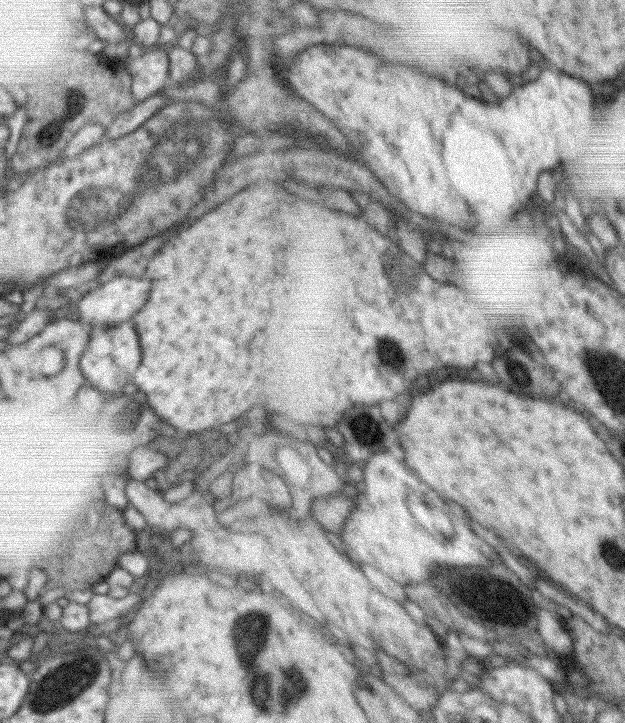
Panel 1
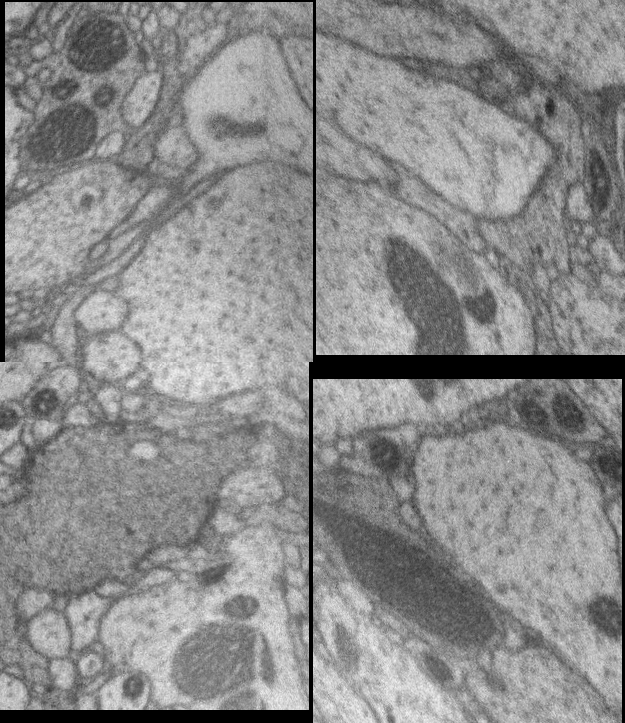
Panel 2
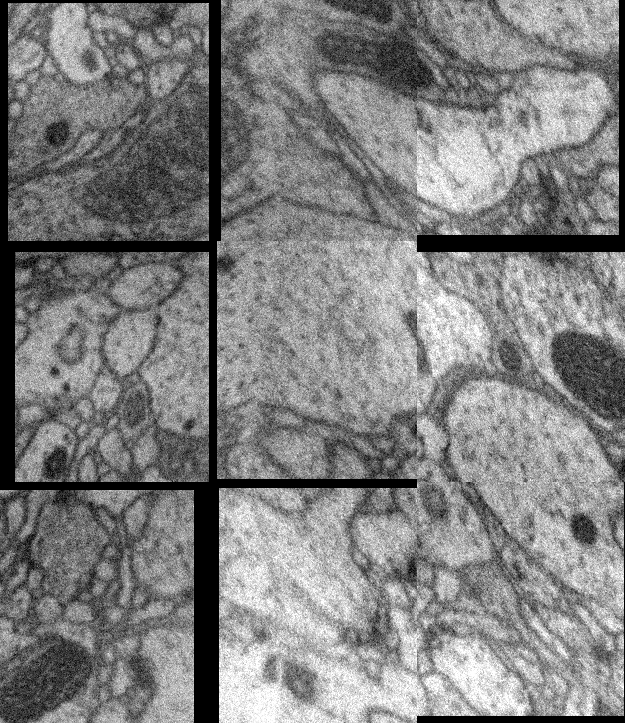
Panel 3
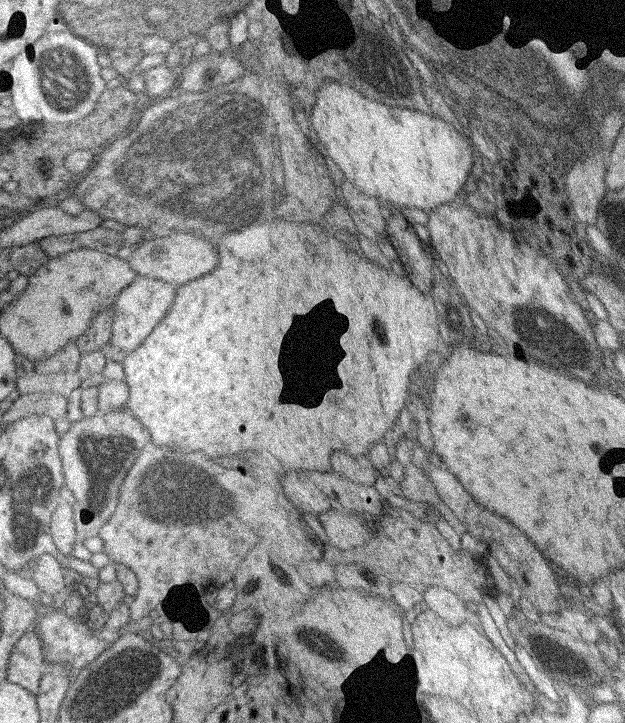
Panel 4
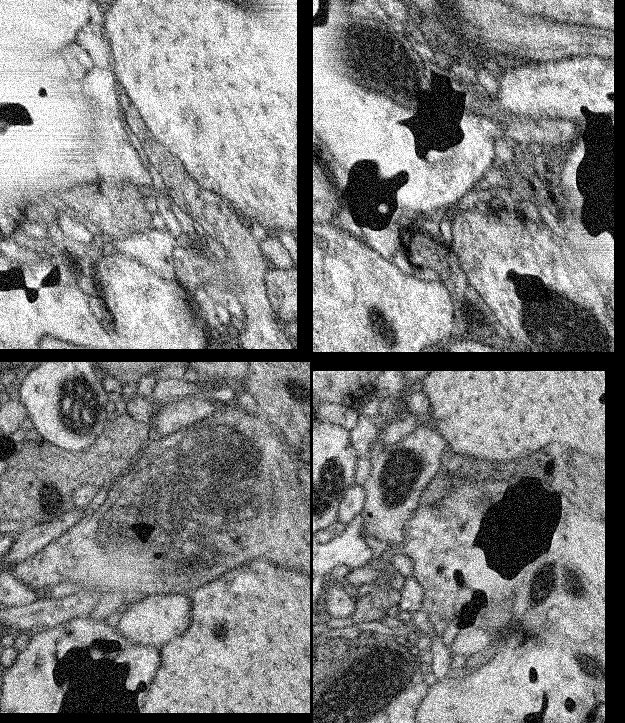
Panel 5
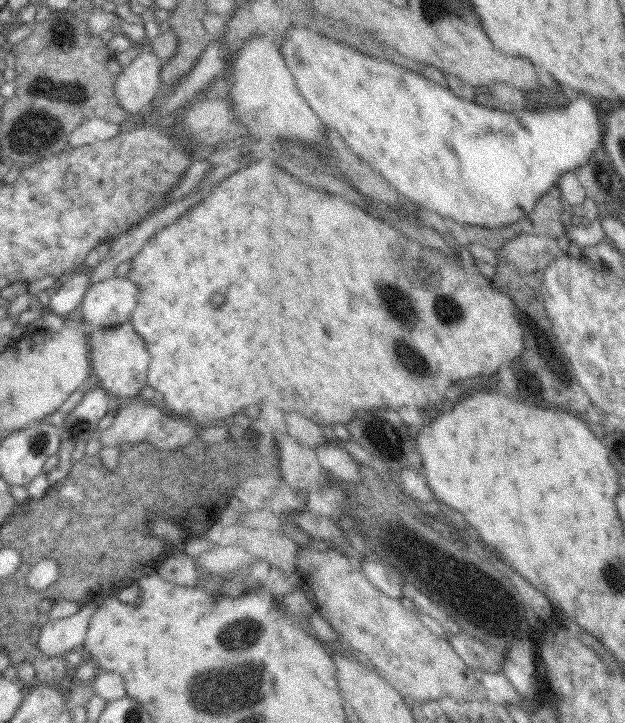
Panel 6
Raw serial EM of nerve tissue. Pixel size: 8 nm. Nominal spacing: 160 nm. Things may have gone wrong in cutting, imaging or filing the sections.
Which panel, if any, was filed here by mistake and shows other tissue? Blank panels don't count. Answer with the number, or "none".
none

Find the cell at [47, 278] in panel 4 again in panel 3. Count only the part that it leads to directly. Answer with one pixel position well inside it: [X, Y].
[35, 374]

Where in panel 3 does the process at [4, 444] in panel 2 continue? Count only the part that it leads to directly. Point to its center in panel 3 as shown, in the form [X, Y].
[41, 470]

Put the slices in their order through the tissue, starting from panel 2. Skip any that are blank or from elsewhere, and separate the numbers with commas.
2, 6, 1, 3, 5, 4

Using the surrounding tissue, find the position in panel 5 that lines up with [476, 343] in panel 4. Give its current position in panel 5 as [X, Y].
[471, 324]

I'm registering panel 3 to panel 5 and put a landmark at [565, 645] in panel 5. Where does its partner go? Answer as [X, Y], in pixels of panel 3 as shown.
[286, 664]

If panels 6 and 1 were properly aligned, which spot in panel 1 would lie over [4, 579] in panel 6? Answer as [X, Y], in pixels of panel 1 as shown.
[12, 573]

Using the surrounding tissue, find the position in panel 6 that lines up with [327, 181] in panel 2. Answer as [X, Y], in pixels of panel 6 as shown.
[322, 190]

